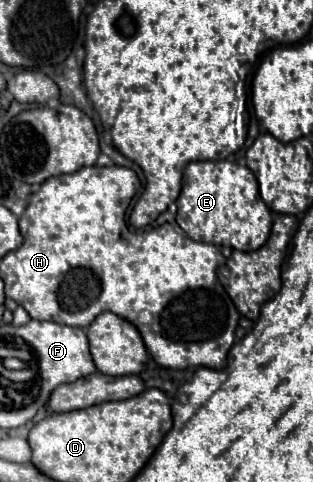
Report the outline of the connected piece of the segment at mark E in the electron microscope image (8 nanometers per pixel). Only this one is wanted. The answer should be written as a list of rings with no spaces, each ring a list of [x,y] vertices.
[[[190,162],[184,170],[182,192],[176,200],[178,226],[192,238],[214,246],[228,246],[240,252],[258,250],[270,234],[272,212],[260,200],[256,176],[236,162]]]

